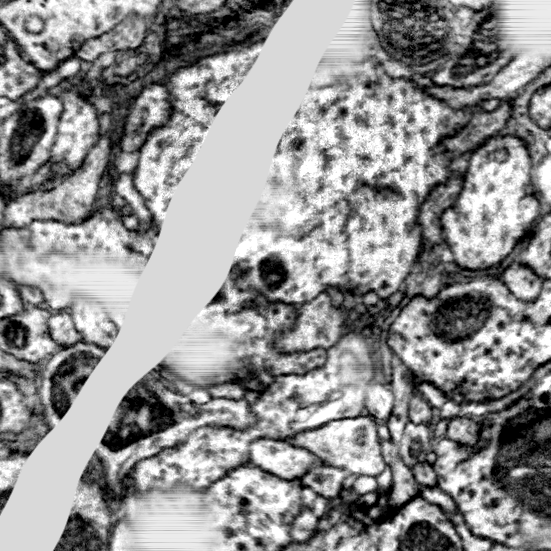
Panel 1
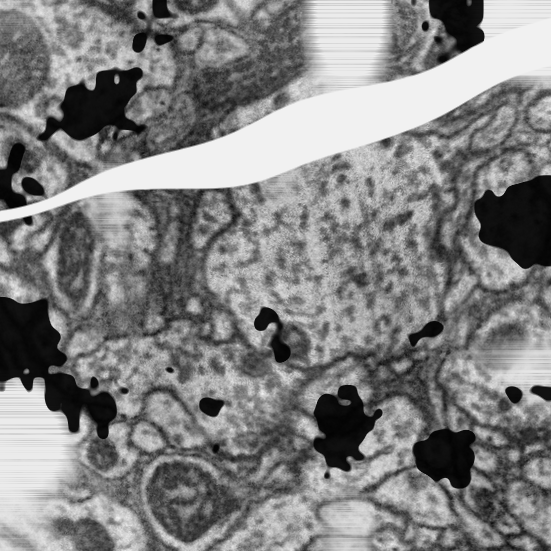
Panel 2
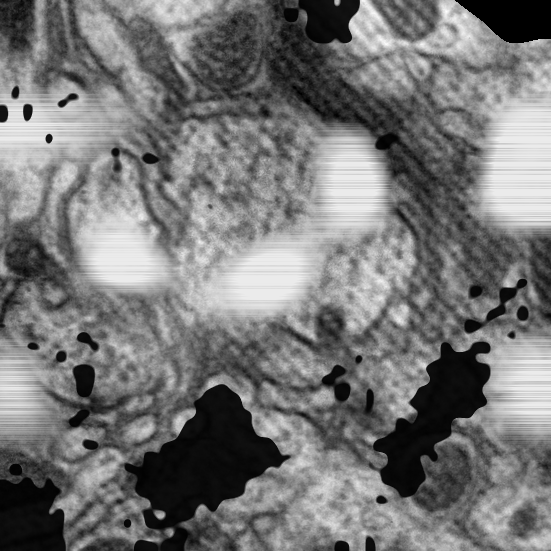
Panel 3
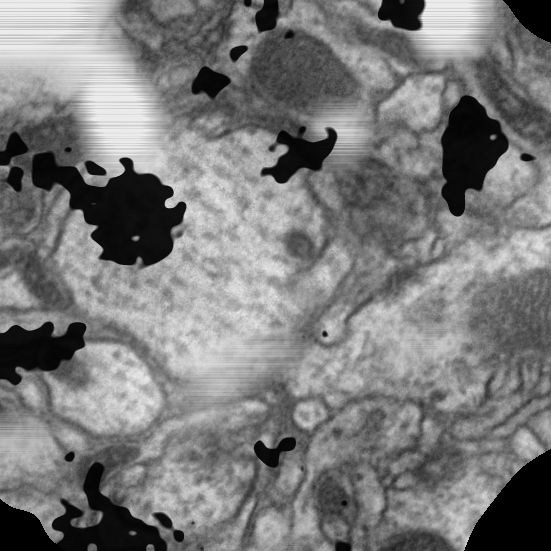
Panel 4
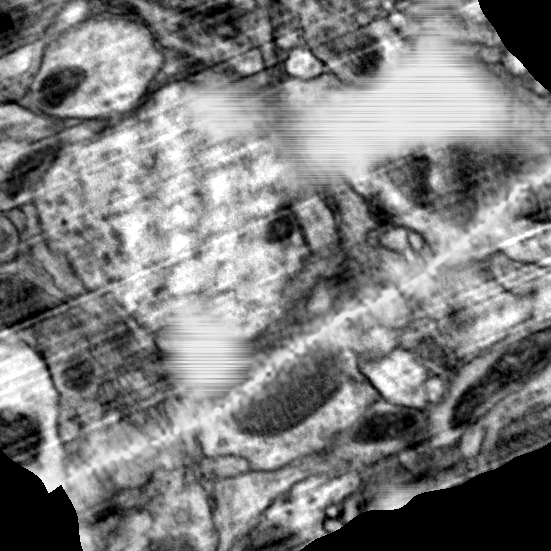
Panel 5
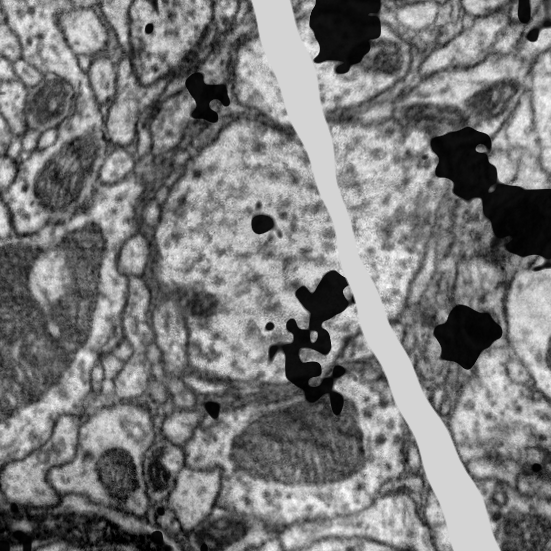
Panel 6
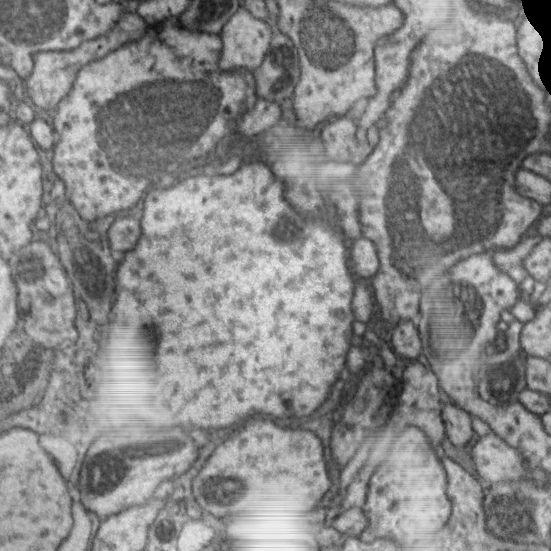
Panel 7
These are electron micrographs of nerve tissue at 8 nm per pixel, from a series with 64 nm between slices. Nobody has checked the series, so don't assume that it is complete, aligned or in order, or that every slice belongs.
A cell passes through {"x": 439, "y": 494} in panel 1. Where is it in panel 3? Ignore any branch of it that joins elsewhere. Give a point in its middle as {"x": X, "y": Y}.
{"x": 94, "y": 514}

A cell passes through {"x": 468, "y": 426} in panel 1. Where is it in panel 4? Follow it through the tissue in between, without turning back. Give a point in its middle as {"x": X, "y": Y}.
{"x": 271, "y": 530}

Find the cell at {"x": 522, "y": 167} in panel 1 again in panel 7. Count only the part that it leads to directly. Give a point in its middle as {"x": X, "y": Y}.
{"x": 276, "y": 475}

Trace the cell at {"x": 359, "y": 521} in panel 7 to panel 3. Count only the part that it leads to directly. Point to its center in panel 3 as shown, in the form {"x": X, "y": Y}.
{"x": 53, "y": 295}

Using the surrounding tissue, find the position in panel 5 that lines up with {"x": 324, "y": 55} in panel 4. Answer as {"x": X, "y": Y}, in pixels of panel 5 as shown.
{"x": 299, "y": 413}

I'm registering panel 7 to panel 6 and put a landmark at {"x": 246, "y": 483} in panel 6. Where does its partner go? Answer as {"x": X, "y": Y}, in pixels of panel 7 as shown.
{"x": 194, "y": 70}

